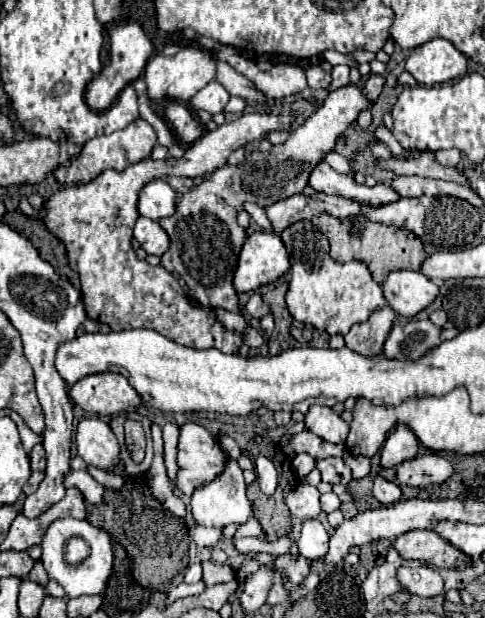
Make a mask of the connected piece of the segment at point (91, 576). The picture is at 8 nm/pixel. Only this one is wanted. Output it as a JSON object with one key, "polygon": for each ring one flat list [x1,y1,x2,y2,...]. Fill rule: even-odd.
{"polygon":[[60,518,60,520,54,520,50,524,50,528,46,530,44,534,44,540,42,540,42,562,44,562,44,568,48,572,50,578,54,578,66,592,68,598,76,598,76,596,90,596,90,594,102,594,104,588,106,588,106,582,108,582,108,576,112,572,112,560,114,560,114,554,112,554,112,542,110,542,110,536,100,530,100,528,94,528,88,520,76,520,76,518],[72,536,82,536,88,544,90,544,90,556,86,560,82,560,80,564,76,566,70,566,66,560,64,560,64,550,66,550,66,542,72,538]]}

